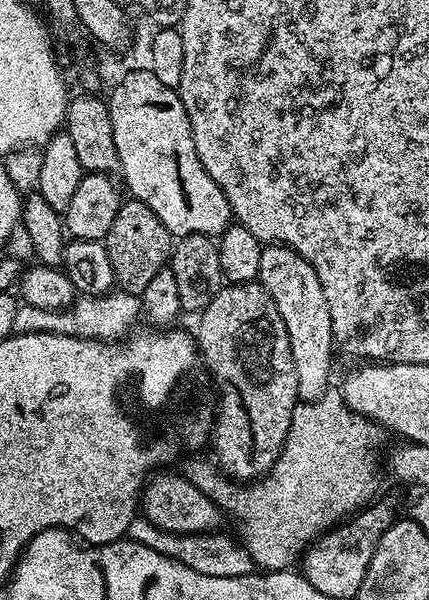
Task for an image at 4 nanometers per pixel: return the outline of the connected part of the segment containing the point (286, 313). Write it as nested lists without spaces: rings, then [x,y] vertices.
[[[268,244],[264,246],[258,279],[264,291],[274,300],[282,324],[290,336],[290,352],[294,356],[294,372],[298,372],[298,392],[305,402],[324,397],[332,378],[332,321],[330,308],[326,308],[326,295],[314,268],[288,246]]]

